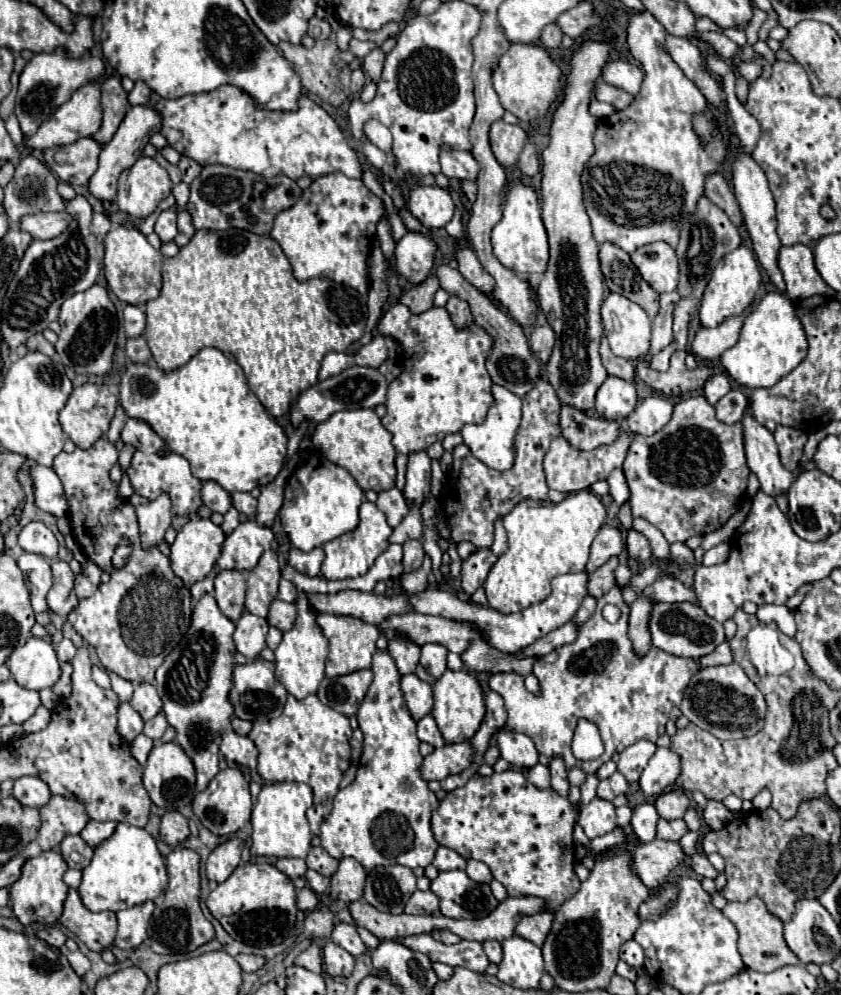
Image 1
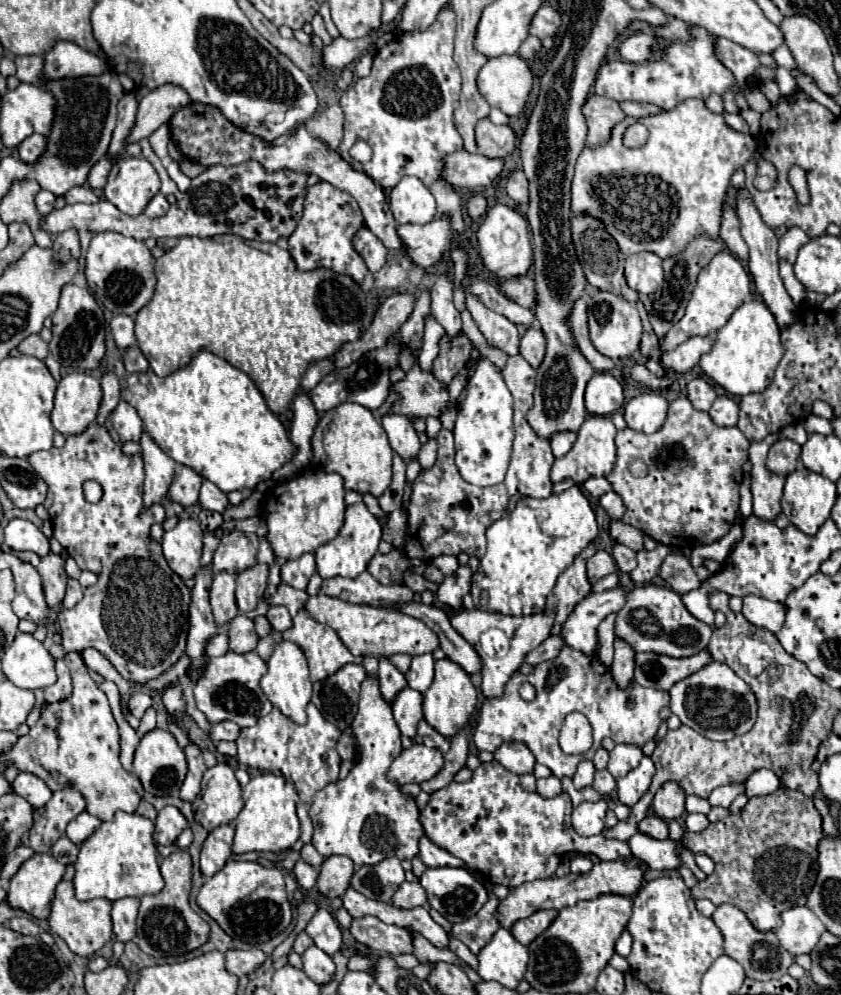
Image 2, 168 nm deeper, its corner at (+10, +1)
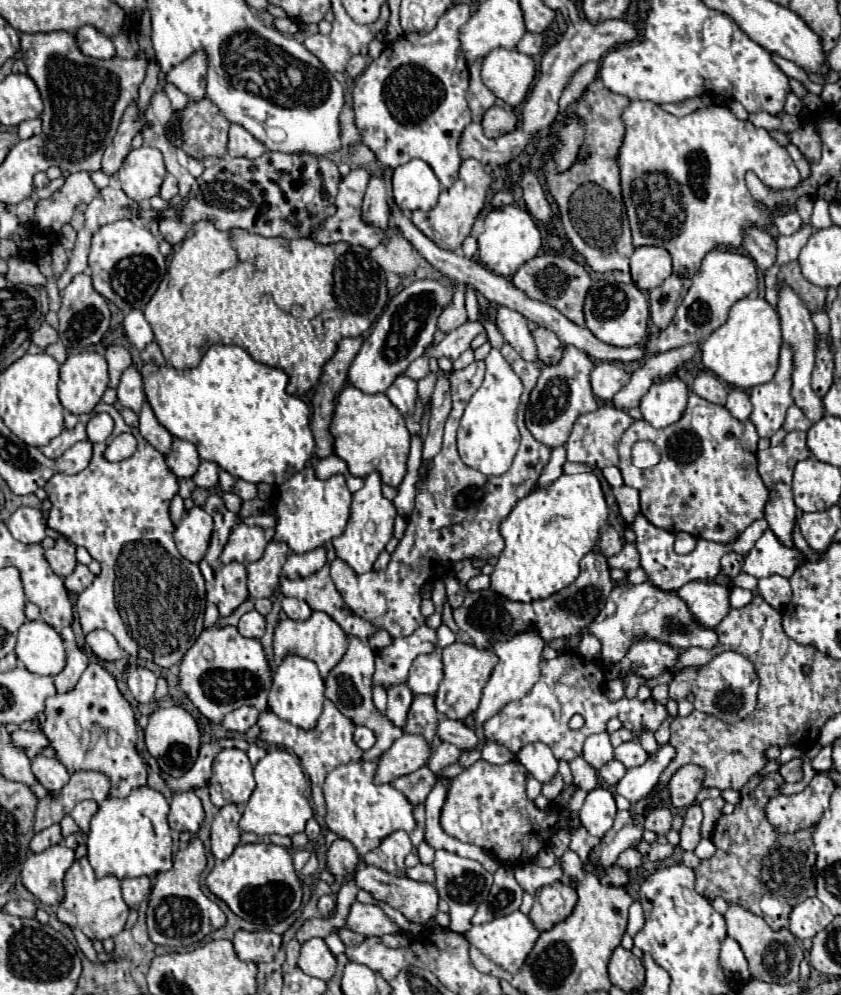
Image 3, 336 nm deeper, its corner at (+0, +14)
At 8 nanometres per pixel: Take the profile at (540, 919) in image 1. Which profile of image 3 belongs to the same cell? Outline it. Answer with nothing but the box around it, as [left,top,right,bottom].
[529,883,577,931]

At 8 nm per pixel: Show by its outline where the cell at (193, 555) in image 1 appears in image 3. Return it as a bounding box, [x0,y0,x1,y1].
[173,505,213,563]

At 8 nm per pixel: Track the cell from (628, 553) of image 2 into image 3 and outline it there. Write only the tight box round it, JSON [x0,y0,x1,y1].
[609,543,641,571]

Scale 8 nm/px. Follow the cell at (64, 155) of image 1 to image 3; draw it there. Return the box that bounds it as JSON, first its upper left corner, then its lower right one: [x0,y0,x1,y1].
[19,119,41,139]

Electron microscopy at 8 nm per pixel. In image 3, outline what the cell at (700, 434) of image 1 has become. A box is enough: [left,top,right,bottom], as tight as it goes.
[617,391,769,543]

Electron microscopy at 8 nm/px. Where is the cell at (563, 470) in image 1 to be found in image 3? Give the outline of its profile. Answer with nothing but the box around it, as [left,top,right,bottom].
[565,403,633,469]

